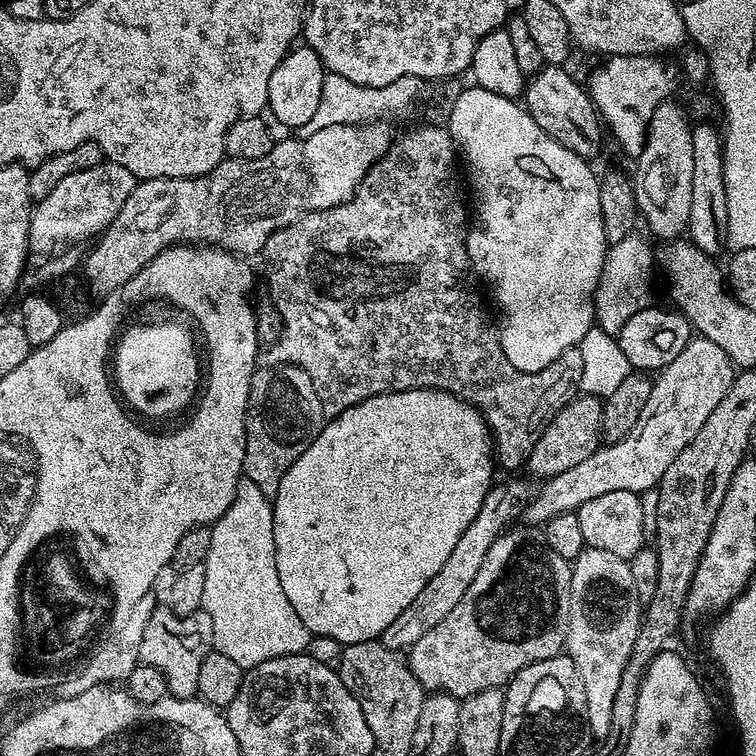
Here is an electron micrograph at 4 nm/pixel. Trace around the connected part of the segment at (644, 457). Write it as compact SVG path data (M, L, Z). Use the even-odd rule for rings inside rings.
M701 335L689 340L682 354L674 358L674 362L659 369L658 379L650 390L650 398L646 398L646 406L642 406L642 418L634 422L634 430L630 430L630 434L626 434L626 438L622 438L616 444L597 447L596 451L590 454L590 458L578 462L578 466L573 466L571 470L562 470L562 474L547 477L543 483L544 489L537 494L536 500L527 501L529 504L524 512L523 523L528 526L543 526L556 515L576 512L586 502L590 502L590 498L610 494L610 490L651 493L659 485L662 474L666 474L666 466L670 466L670 462L674 462L674 458L682 454L682 450L698 434L698 430L706 426L706 418L710 418L710 414L714 414L714 406L718 406L718 402L726 398L737 375L732 359L726 354L726 350L722 350L722 346L714 346L714 342Z

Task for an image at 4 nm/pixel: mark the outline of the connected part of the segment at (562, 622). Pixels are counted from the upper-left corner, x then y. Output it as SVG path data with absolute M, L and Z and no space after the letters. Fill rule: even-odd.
M528 526L512 531L505 531L490 546L486 562L474 574L474 582L470 582L470 590L466 590L462 602L430 634L422 634L407 653L406 663L412 677L429 693L467 698L500 690L526 666L543 664L550 657L561 655L568 626L568 587L572 577L569 561L552 553L539 531Z

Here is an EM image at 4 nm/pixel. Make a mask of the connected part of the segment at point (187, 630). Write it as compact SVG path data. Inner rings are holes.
M158 606L142 630L140 664L156 668L169 693L178 700L192 700L198 690L198 670L202 662L213 651L212 623L203 610L191 612L189 616L176 616L167 606Z

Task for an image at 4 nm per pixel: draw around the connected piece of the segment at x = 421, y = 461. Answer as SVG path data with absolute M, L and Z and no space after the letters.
M415 388L401 392L378 394L374 398L366 398L366 402L358 402L358 406L345 408L339 413L337 420L329 419L324 429L314 438L312 445L286 470L282 478L282 486L278 486L278 494L272 500L274 514L274 546L276 547L276 565L278 578L282 582L282 590L286 590L286 598L290 598L290 606L294 606L294 614L302 618L302 622L312 631L313 637L328 636L340 646L361 644L367 640L383 637L386 626L402 614L410 605L416 603L418 594L426 586L458 540L478 514L489 489L493 487L492 468L494 469L494 444L490 439L488 425L477 409L465 400L459 400L449 392L439 392L436 388Z

